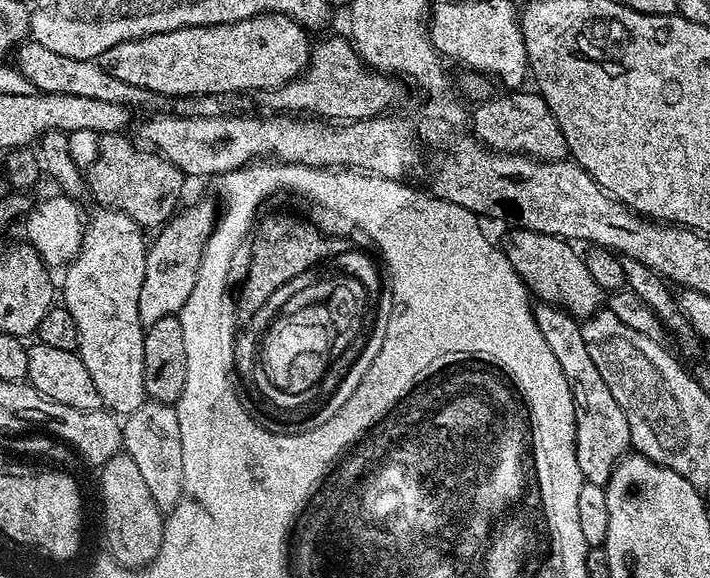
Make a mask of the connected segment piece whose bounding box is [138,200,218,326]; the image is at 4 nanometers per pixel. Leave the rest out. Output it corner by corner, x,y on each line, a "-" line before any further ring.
200,200
197,204
190,205
189,208
181,207
172,219
153,235
157,235
153,240
151,237
146,254
146,278
142,278
142,294
138,294
138,318
145,326
158,322
158,318
166,318
179,313
180,307
190,296
190,290
194,288
204,247
212,231
216,229
217,219
218,208
215,208
208,200

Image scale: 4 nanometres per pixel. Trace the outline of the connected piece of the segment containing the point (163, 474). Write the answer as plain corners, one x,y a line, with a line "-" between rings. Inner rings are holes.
145,399
134,414
123,417
123,451
134,458
134,466
142,474
154,502
161,510
171,510
182,494
182,430
178,430
178,414
171,404

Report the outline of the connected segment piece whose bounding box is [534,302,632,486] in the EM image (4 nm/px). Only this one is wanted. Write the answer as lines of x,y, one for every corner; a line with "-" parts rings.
537,303
534,311
542,338
546,338
546,346
550,346
554,358
558,358
558,366
562,366
562,374
566,374
566,382
574,398
578,467
582,469
587,483
607,486
617,464
629,455
632,448
630,422
626,422
622,406
618,406
614,394
610,394
610,386
606,386
602,374
598,374
598,366
594,366
590,359
586,338
582,338
581,321
555,304

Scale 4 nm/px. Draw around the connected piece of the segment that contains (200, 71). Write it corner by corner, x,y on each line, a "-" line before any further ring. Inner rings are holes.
263,12
254,18
246,18
233,24
190,26
173,32
159,32
137,40
118,42
118,46
110,46
110,50
98,57
98,63
121,82
130,82
130,86
142,86
142,90
154,90
163,96
223,97
224,92
255,94
289,84
304,71
310,51
308,36
306,29
286,14

